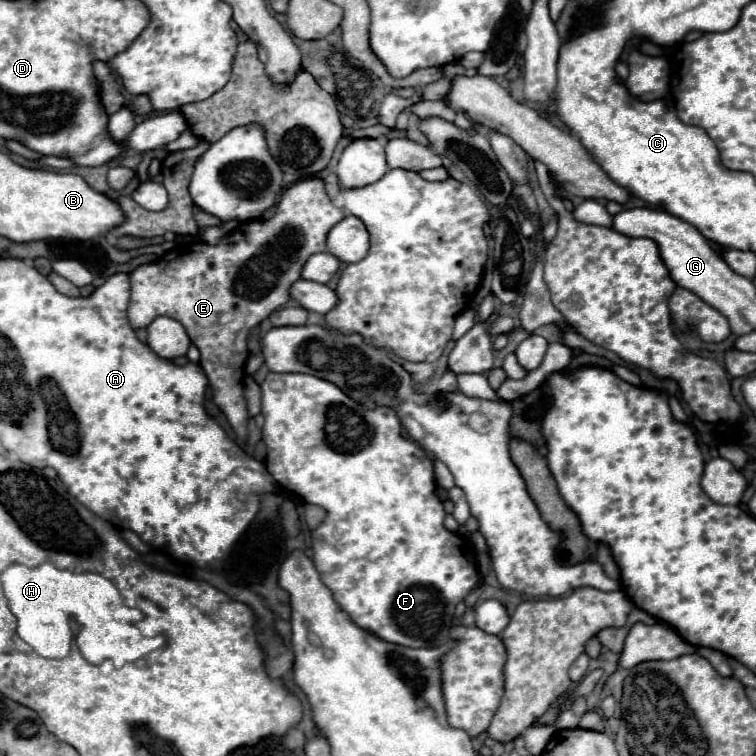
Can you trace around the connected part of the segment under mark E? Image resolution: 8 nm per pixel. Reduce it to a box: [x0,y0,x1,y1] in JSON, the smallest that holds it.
[127,178,345,440]

